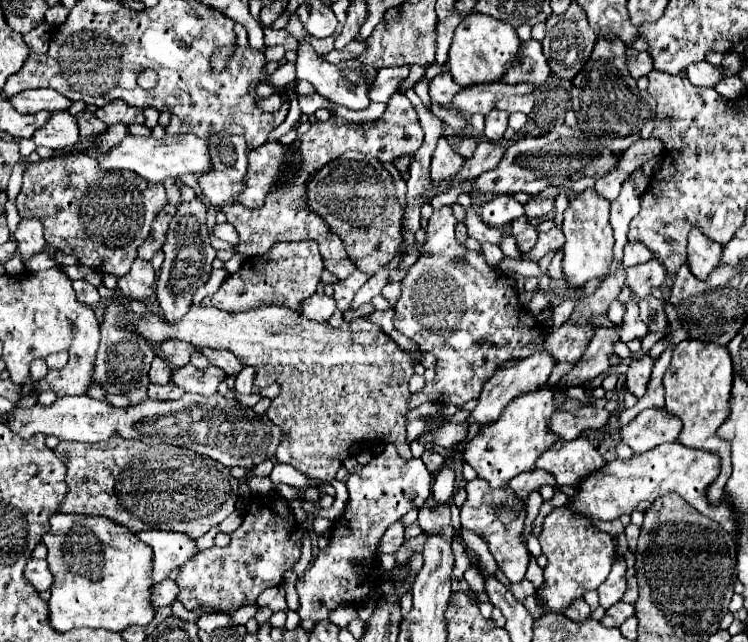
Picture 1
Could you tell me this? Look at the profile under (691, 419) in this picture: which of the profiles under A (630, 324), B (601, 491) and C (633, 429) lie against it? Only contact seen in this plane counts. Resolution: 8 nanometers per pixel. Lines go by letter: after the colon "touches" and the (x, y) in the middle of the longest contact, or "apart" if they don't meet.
A: apart
B: touches (715, 477)
C: touches (676, 419)

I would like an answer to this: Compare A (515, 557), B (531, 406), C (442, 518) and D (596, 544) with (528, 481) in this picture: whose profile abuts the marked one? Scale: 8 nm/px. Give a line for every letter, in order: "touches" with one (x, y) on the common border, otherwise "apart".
A: touches (516, 495)
B: touches (518, 474)
C: apart
D: apart

